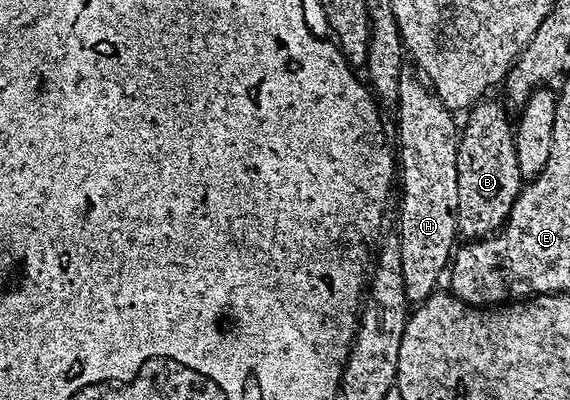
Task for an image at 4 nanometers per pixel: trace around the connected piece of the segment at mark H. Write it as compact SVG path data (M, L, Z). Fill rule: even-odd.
M404 71L400 75L397 113L396 177L400 189L402 185L402 203L398 209L396 236L400 247L406 300L421 303L433 297L439 288L438 280L441 277L443 280L456 249L454 240L459 240L460 237L460 187L456 171L460 129L457 124L454 126L455 114L410 71Z

